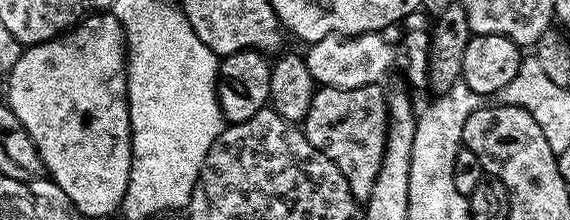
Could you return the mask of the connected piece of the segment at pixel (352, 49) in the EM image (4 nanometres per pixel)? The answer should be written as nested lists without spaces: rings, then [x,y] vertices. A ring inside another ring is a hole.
[[[367,32],[361,36],[323,36],[320,40],[313,40],[307,45],[308,52],[303,53],[306,70],[310,70],[312,79],[321,88],[337,88],[338,90],[354,90],[358,86],[380,84],[383,76],[393,69],[394,44],[387,40],[387,35],[379,32]]]

